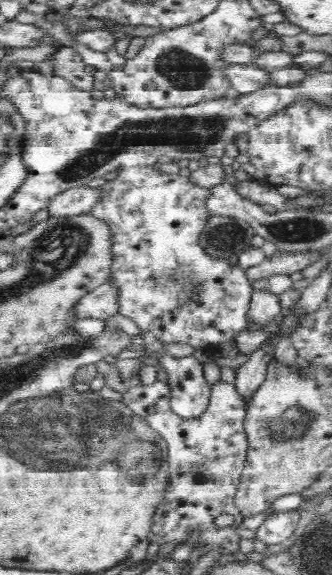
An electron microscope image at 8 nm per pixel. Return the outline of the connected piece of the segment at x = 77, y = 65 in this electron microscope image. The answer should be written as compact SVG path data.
M61 47L43 62L51 64L54 76L68 79L76 88L92 91L94 77L86 71L87 65L72 48Z

